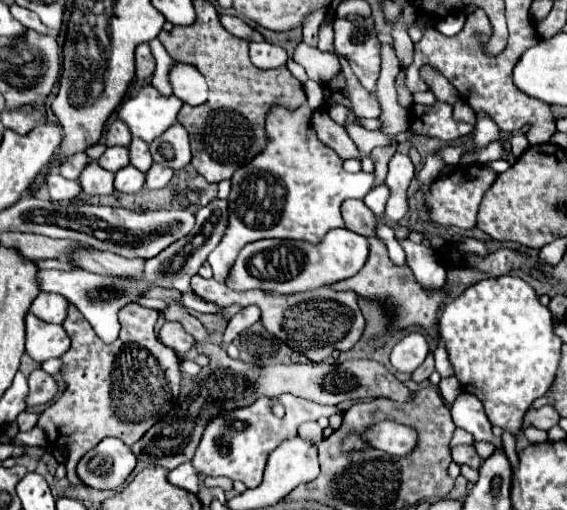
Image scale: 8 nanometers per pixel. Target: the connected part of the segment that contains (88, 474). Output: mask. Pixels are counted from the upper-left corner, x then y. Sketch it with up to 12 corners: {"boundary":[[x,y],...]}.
{"boundary":[[102,439],[76,465],[90,489],[116,489],[136,467],[120,439]]}

